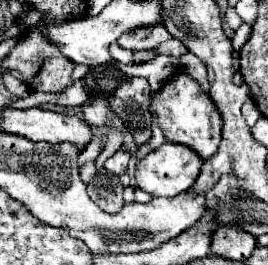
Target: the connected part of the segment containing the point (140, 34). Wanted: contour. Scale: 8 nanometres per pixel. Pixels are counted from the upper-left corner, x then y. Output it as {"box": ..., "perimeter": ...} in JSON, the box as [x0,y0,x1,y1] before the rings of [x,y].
{"box":[118,24,171,50],"perimeter":[[[155,24],[138,28],[130,34],[122,34],[122,38],[118,38],[118,44],[126,50],[152,50],[171,38],[171,34],[163,24]]]}

